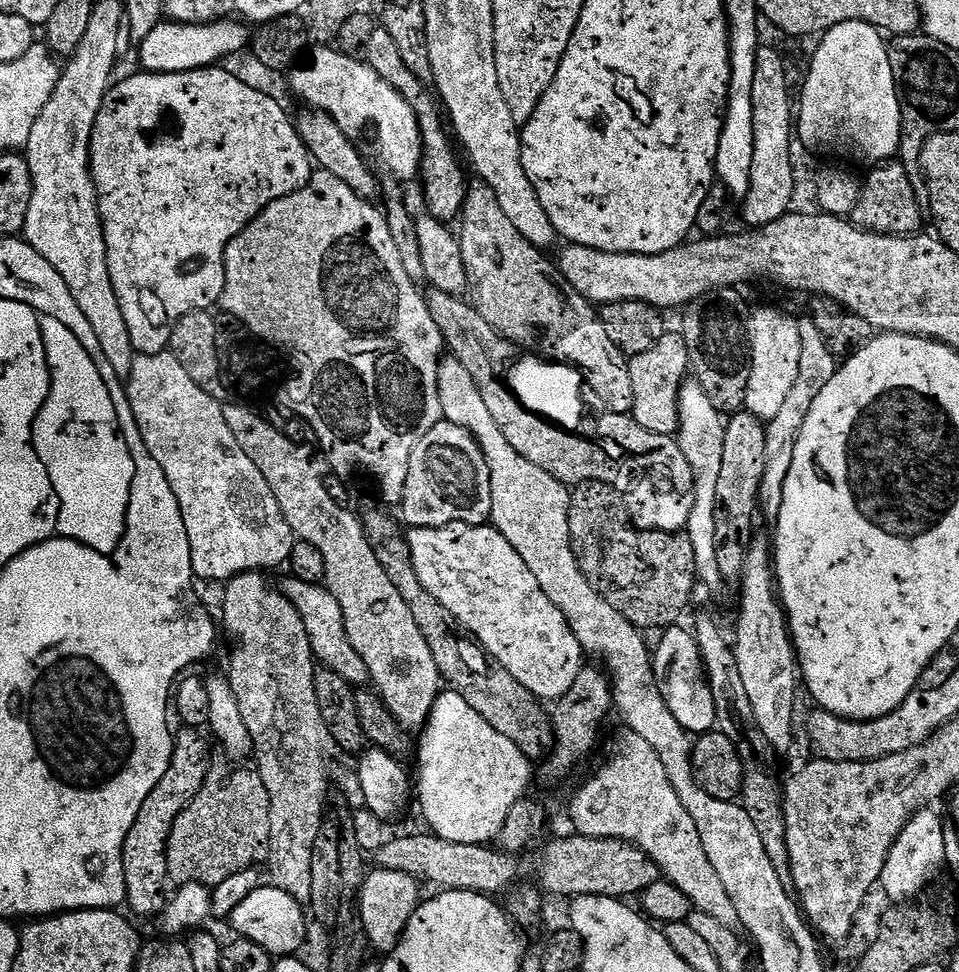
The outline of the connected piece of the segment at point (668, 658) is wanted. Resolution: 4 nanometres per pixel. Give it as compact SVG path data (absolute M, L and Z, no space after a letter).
M680 627L665 628L659 633L660 641L654 644L652 652L652 669L660 683L662 698L666 698L666 706L670 706L670 714L678 718L678 726L682 726L689 734L703 734L713 731L716 726L714 694L710 694L708 676L704 673L702 654L698 650L695 635L689 629L687 632Z

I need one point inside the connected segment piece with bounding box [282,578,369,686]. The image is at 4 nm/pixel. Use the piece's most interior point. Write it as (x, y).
(319, 610)

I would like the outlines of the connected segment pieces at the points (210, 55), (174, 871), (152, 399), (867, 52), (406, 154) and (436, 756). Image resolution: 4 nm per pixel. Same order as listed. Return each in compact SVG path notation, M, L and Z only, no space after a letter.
M229 18L214 20L209 24L186 24L162 20L144 38L139 41L140 66L148 72L182 73L192 69L207 68L221 63L222 58L247 49L250 42L250 30L243 21Z
M223 762L209 771L202 790L178 814L168 835L168 878L173 885L203 884L215 890L233 874L263 865L270 850L270 794L260 773L252 766L236 766Z
M168 350L153 356L137 354L130 374L126 377L126 387L128 401L134 410L134 418L138 422L138 430L142 430L142 442L146 442L146 450L150 450L150 454L154 454L154 462L158 462L158 466L162 466L162 474L166 474L166 478L170 482L170 490L174 490L180 503L182 522L186 522L186 538L190 538L190 562L192 563L193 577L197 581L220 580L219 582L227 582L243 572L259 572L269 570L268 568L276 568L279 564L280 567L287 565L294 543L290 526L286 522L286 518L282 518L278 498L274 498L270 486L266 486L266 478L262 478L262 470L258 470L258 466L254 466L254 462L250 462L250 454L246 454L246 450L242 450L242 446L238 446L238 438L234 438L234 434L230 434L230 426L226 426L221 401L217 397L206 394L206 390L202 390L198 386L198 382L194 382L194 378L190 378L190 374L186 374L186 370L182 370L182 362L178 362L178 358Z
M842 22L819 37L820 45L812 56L804 89L798 92L798 119L794 128L798 140L812 152L832 152L836 140L857 148L871 162L888 162L900 150L900 99L896 93L894 70L890 70L888 44L879 28L866 22Z
M313 47L311 49L312 61L305 68L297 67L291 73L291 91L297 97L300 95L308 103L305 105L309 109L330 114L330 118L334 118L334 122L338 122L338 126L342 126L348 139L353 142L359 141L359 136L368 127L372 127L376 131L376 152L380 155L381 162L392 171L389 173L401 182L409 182L408 180L414 179L415 176L417 179L421 175L420 164L424 160L424 147L418 118L414 114L410 102L406 102L406 98L402 98L402 94L398 94L398 90L394 90L394 86L390 86L390 82L386 82L363 59L348 56L340 51L339 47L331 47Z
M451 690L441 691L419 736L420 784L418 780L414 792L418 804L420 800L421 814L428 819L428 828L447 842L491 845L499 837L510 810L514 810L519 800L525 799L527 792L524 791L532 780L533 761L528 760L510 738L498 734L462 694Z

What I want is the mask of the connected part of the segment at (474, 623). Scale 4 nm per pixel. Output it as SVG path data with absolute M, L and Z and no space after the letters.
M451 524L437 528L413 528L407 533L410 558L414 562L414 574L418 574L418 582L458 622L465 630L471 632L485 652L497 660L502 667L510 670L526 690L530 690L541 702L555 702L560 700L574 686L574 678L578 678L581 668L586 664L584 647L574 638L574 630L570 630L570 622L546 598L542 586L538 586L538 578L530 574L530 566L522 562L518 550L502 538L497 528L488 524Z

